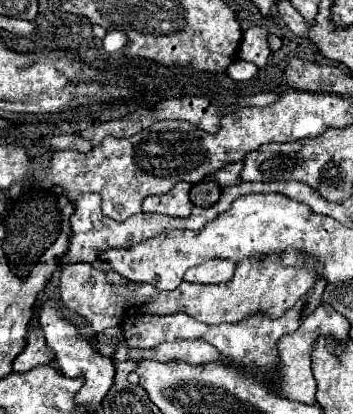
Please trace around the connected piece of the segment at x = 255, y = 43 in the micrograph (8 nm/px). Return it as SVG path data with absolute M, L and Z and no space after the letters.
M248 29L242 35L238 57L244 59L244 61L254 63L258 67L264 67L266 61L268 61L268 57L270 57L268 29Z

